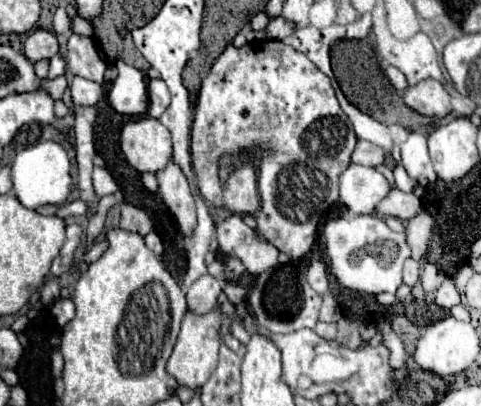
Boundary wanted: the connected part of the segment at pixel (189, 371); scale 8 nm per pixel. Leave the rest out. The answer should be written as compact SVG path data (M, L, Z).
M218 307L212 309L210 313L204 313L204 315L196 315L192 311L184 313L180 335L176 339L174 351L172 351L172 355L168 359L168 365L166 365L168 373L172 377L176 377L178 385L196 389L196 387L202 387L208 381L208 377L212 375L212 371L218 365L218 349L220 349L220 343L222 343L220 329L222 329L222 313L220 313Z

